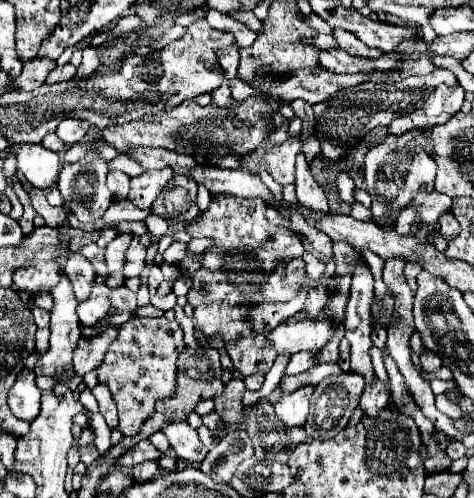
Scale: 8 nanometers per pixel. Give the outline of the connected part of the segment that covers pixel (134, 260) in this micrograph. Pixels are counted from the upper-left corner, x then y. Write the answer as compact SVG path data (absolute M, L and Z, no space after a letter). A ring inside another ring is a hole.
M137 235L133 237L133 243L127 249L127 253L125 253L125 265L123 265L125 279L137 277L141 267L143 267L143 263L145 263L145 247L135 247L135 245L139 245L139 237Z

